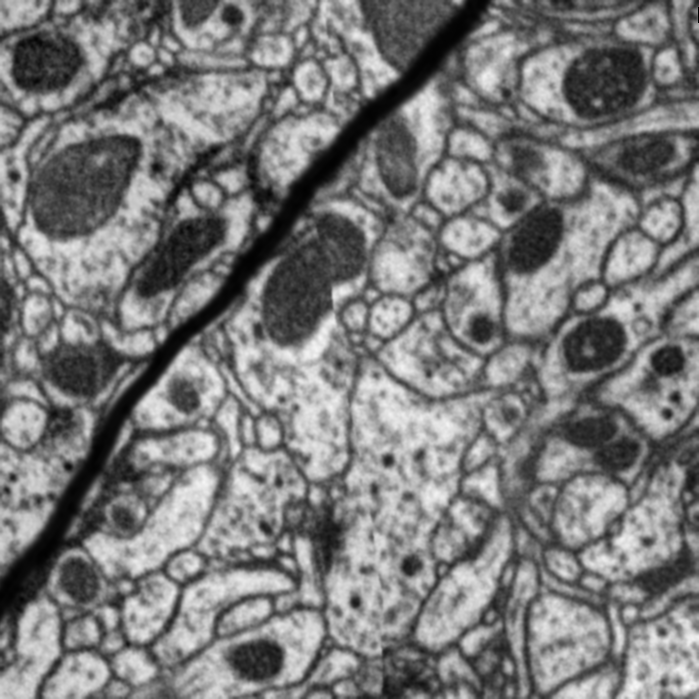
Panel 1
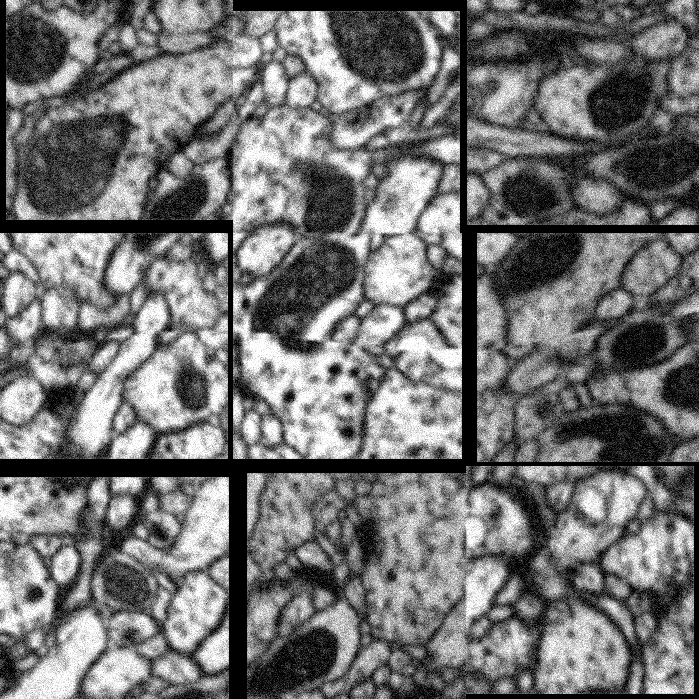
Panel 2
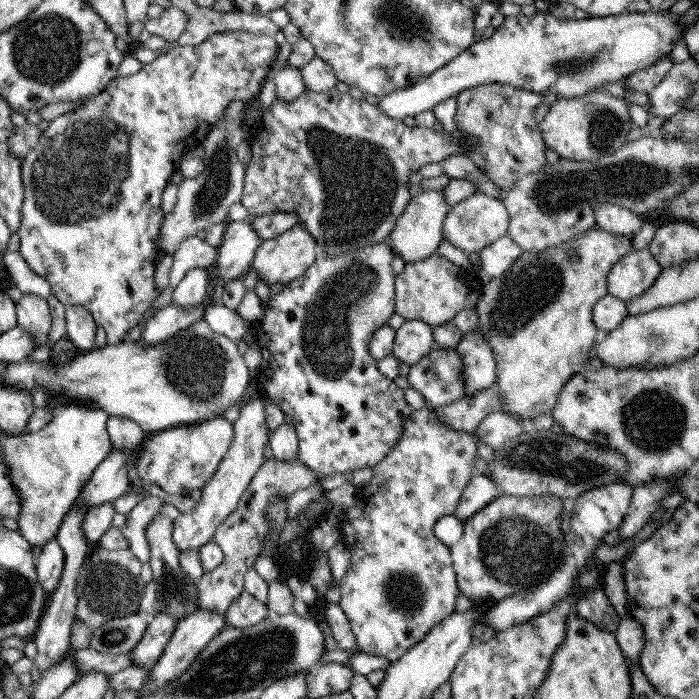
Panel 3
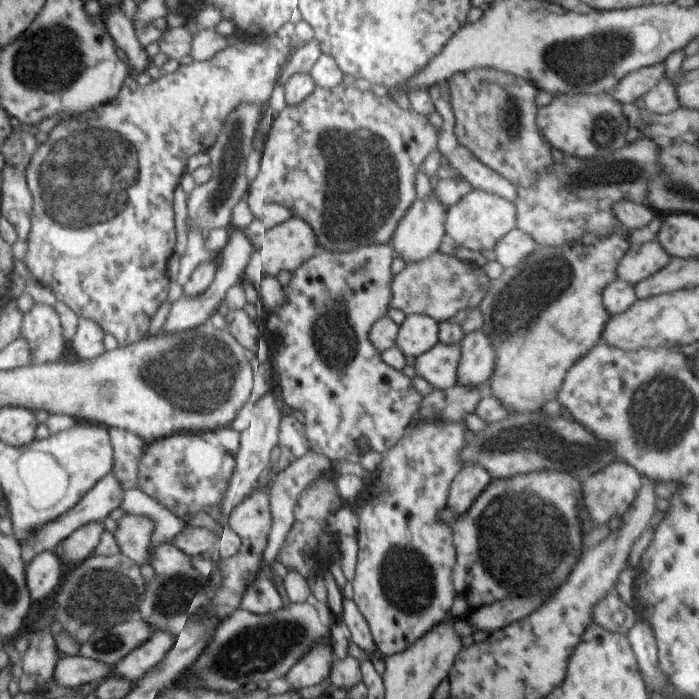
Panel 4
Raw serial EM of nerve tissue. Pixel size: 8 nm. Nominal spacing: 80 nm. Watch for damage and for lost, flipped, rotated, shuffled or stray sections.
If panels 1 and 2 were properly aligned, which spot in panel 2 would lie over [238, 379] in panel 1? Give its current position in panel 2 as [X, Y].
[241, 378]

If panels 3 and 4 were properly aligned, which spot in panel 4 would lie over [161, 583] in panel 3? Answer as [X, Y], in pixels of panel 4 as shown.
[161, 589]

